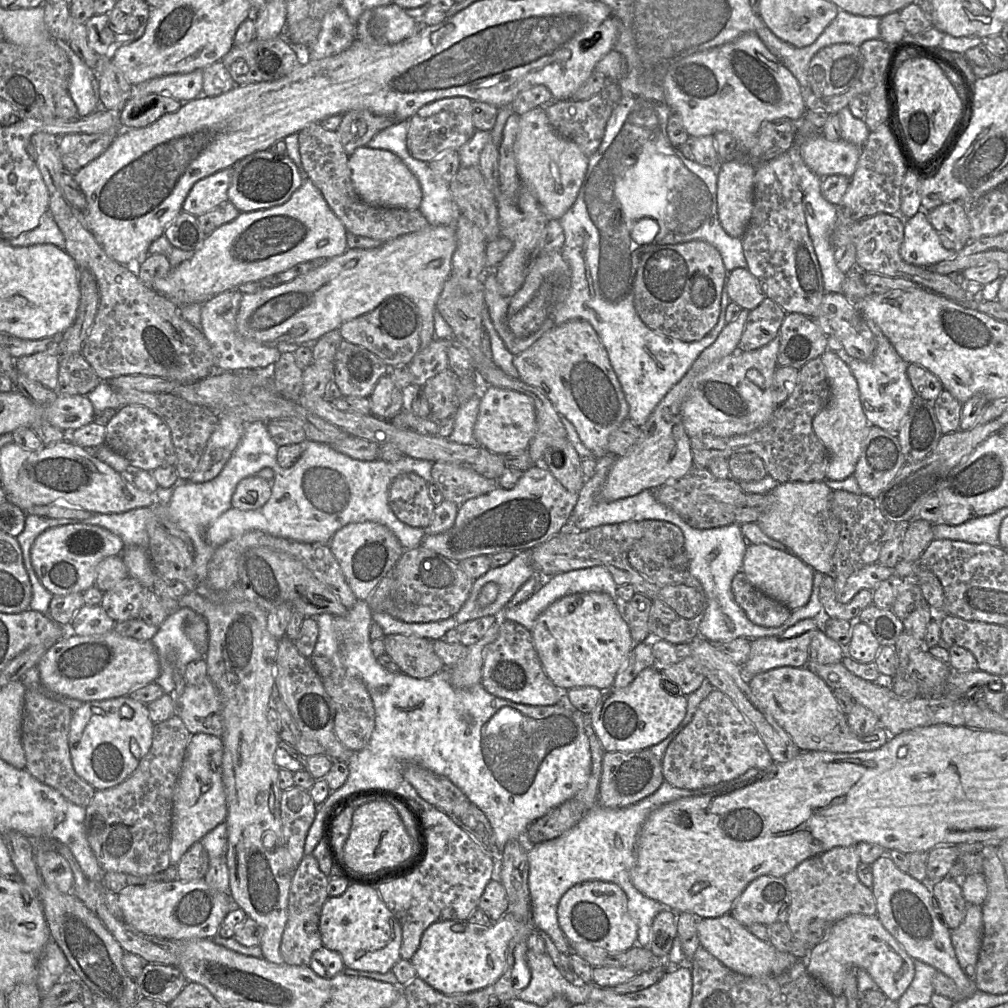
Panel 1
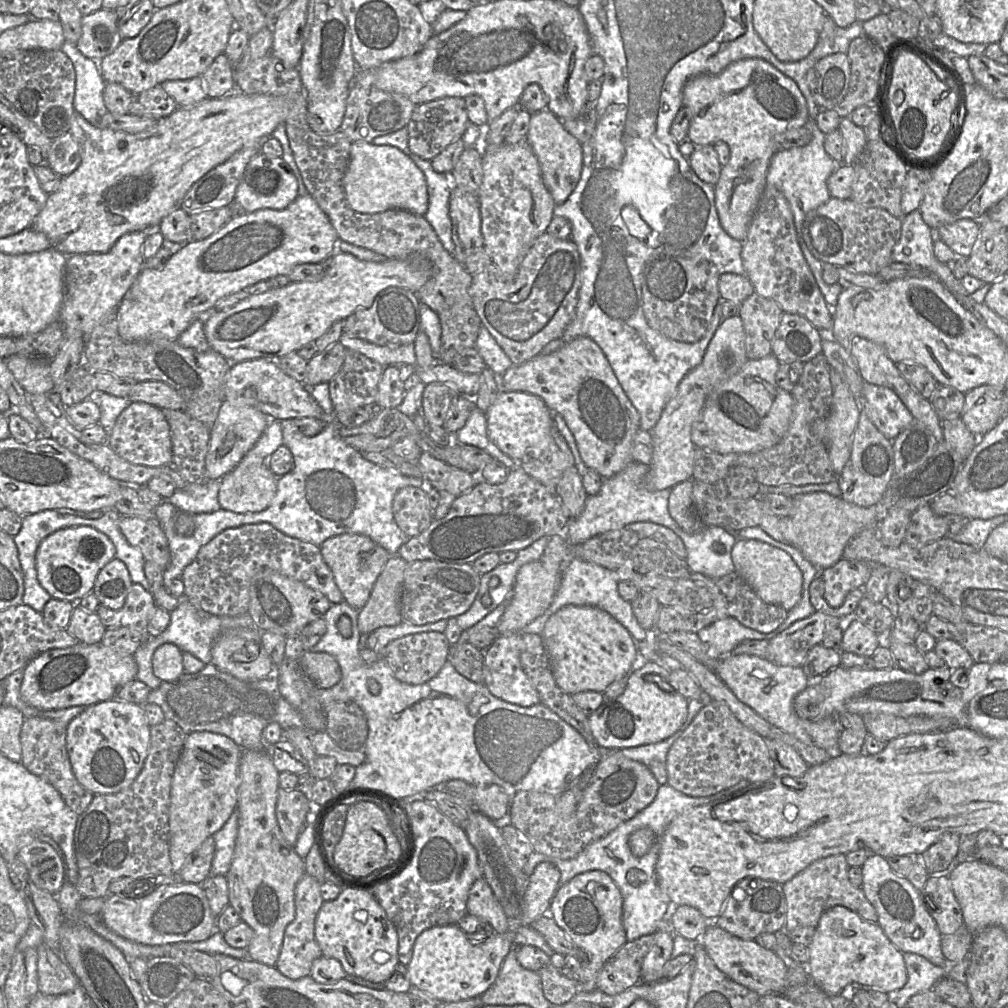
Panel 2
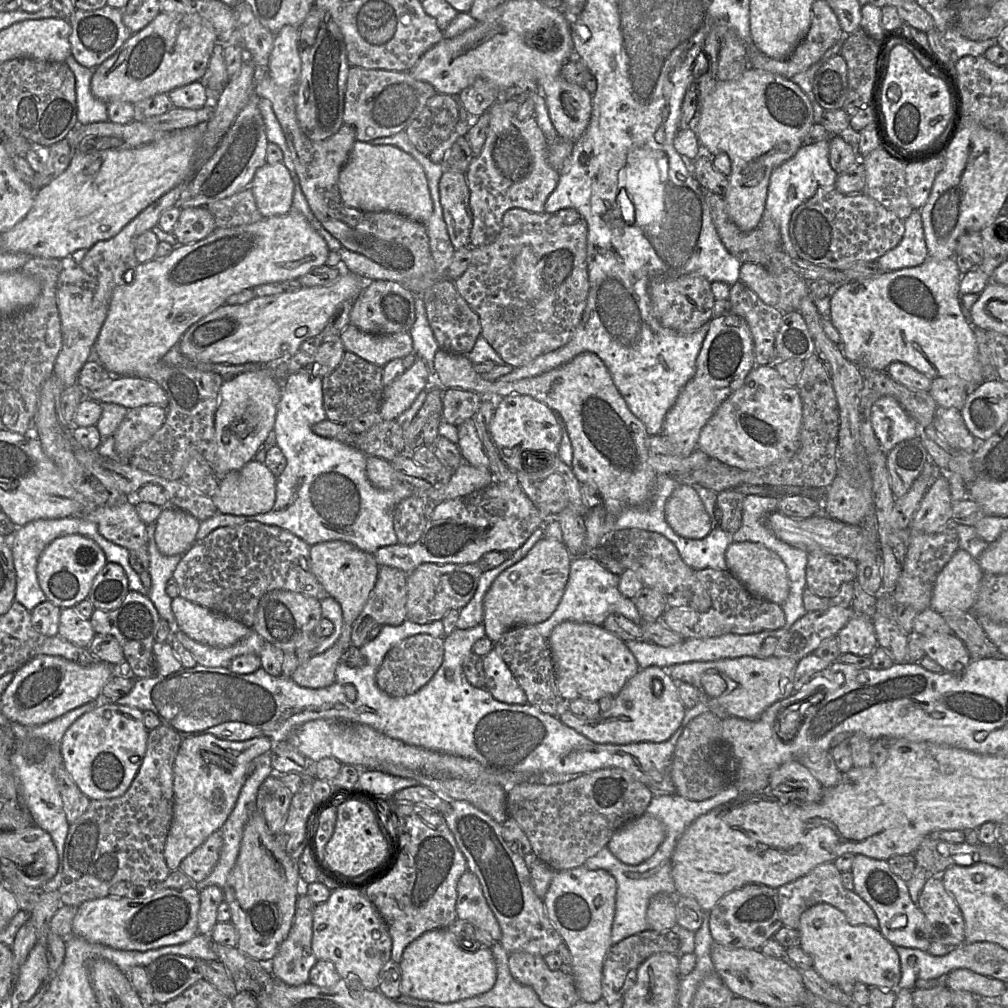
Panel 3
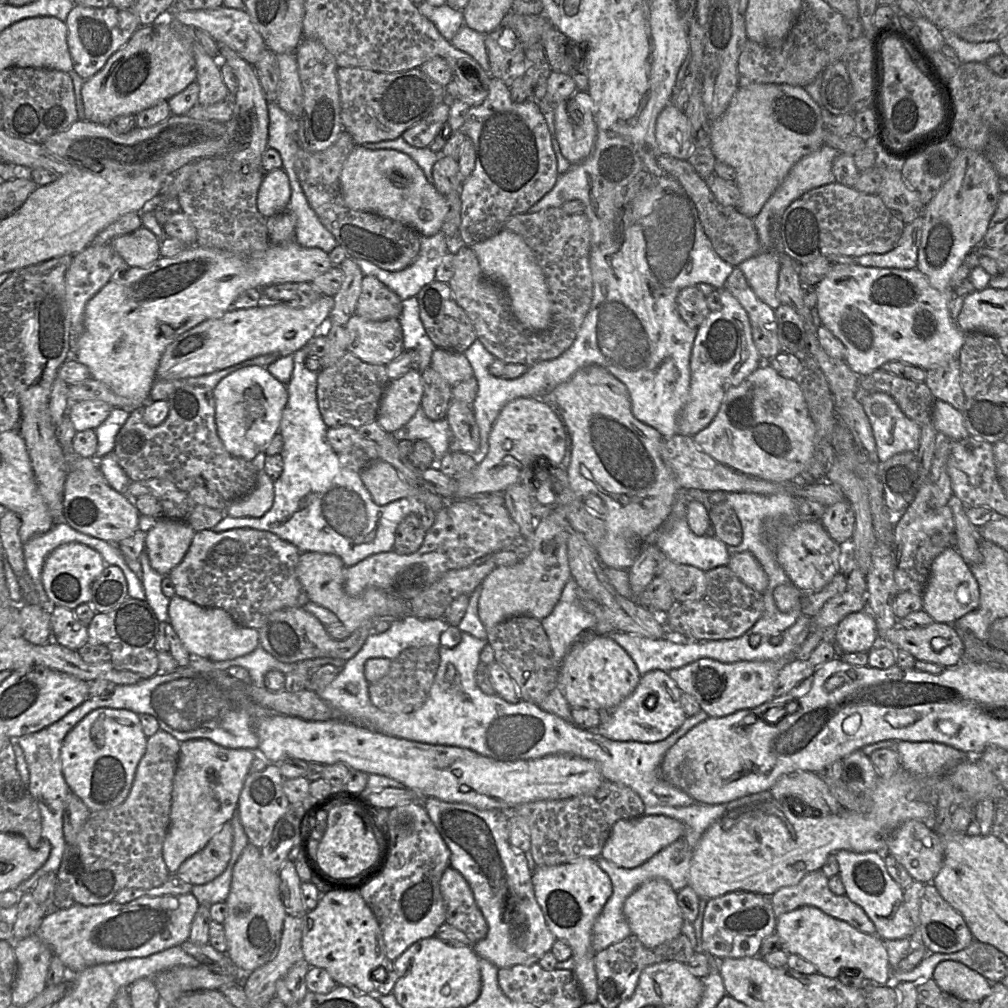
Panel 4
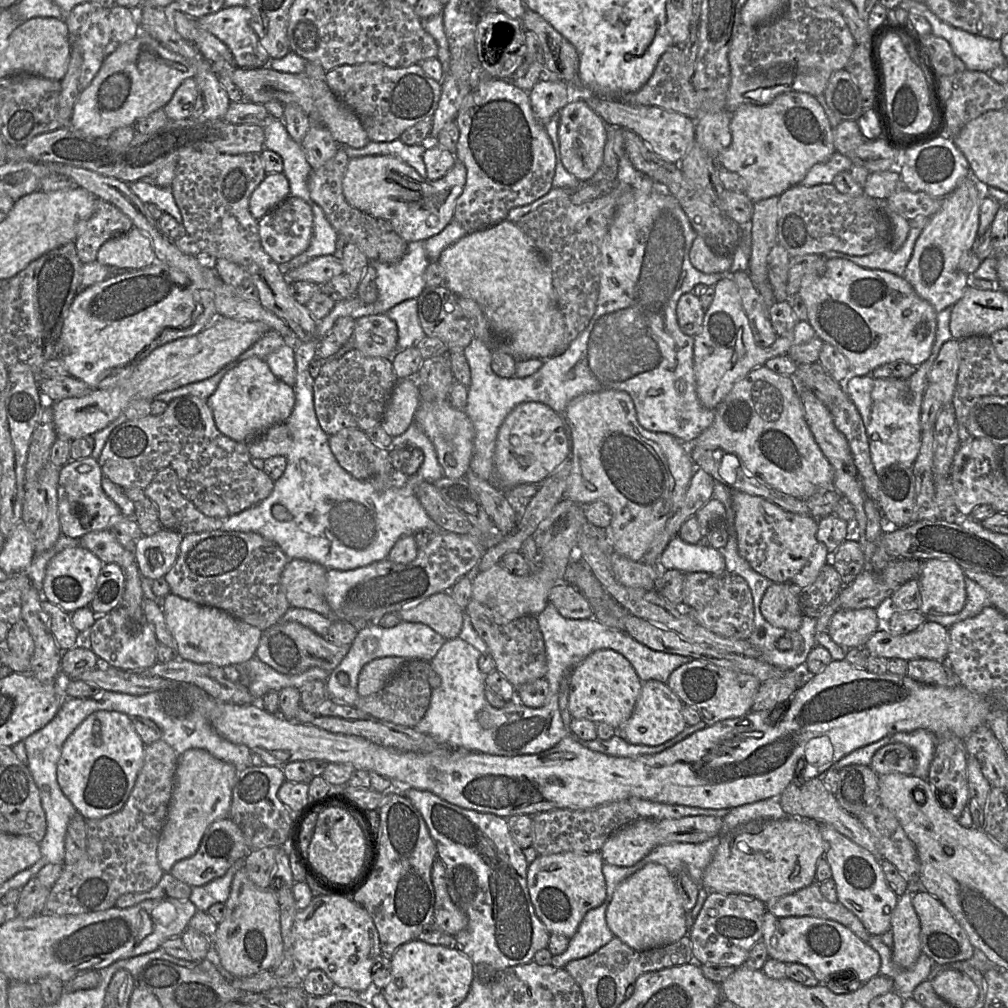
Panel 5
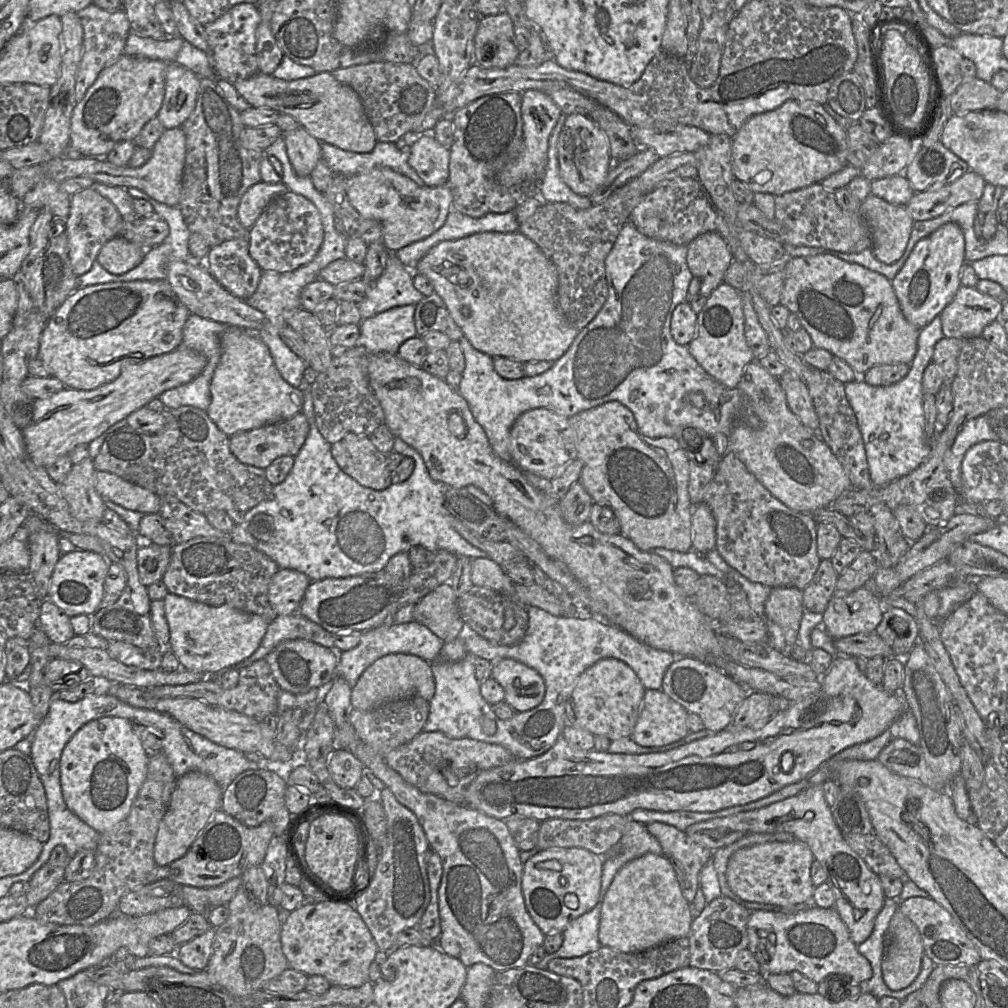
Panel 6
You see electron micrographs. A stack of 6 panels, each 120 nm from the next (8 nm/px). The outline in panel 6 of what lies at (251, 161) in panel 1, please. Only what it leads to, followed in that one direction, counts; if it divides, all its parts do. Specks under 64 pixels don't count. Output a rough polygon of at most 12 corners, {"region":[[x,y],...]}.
{"region":[[260,181],[243,194],[237,217],[253,227],[268,204],[288,191]]}

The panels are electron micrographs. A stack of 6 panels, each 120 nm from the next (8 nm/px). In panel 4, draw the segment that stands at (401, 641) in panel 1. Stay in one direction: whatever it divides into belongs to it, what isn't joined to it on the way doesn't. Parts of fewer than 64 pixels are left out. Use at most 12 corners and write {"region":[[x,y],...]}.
{"region":[[417,646],[391,660],[369,684],[371,702],[391,714],[428,697],[438,647]]}

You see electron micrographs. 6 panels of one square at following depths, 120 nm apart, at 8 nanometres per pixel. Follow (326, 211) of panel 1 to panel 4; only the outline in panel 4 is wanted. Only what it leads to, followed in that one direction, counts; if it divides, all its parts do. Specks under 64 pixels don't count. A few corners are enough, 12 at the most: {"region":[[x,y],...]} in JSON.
{"region":[[191,245],[85,307],[71,358],[151,401],[167,346],[248,289],[311,283],[329,253]]}

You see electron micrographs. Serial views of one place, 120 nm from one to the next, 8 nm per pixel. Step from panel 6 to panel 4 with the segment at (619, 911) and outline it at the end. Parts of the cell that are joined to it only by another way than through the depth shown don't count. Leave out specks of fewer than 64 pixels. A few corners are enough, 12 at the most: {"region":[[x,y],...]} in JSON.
{"region":[[664,879],[640,885],[623,913],[647,948],[682,934],[677,892]]}

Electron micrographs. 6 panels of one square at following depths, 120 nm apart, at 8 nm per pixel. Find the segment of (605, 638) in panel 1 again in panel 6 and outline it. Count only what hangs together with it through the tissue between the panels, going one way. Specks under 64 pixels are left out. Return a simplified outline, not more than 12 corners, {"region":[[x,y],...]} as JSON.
{"region":[[601,659],[579,677],[567,724],[631,738],[645,691],[627,664]]}

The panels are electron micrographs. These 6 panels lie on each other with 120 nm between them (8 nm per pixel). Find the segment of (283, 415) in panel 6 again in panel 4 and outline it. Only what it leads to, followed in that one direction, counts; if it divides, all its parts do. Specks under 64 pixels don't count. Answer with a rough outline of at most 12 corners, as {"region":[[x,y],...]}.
{"region":[[247,366],[213,389],[225,449],[253,461],[279,432],[287,386]]}

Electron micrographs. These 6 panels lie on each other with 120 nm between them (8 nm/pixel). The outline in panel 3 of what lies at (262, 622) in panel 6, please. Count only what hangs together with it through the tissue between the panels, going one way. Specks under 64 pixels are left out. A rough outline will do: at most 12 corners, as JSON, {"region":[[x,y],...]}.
{"region":[[181,596],[172,599],[176,629],[217,648],[251,628]]}

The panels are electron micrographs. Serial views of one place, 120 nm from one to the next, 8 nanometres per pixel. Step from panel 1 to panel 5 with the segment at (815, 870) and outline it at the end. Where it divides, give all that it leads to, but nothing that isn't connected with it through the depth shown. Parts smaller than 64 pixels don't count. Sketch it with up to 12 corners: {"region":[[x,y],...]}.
{"region":[[815,881],[772,898],[776,917],[810,916],[842,924],[866,943],[871,937],[851,911],[827,901]]}

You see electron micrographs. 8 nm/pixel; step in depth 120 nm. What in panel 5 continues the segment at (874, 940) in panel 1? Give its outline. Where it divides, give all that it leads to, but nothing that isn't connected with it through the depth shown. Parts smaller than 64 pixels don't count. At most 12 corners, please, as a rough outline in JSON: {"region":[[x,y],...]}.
{"region":[[766,911],[770,959],[819,983],[880,975],[879,954],[842,924]]}

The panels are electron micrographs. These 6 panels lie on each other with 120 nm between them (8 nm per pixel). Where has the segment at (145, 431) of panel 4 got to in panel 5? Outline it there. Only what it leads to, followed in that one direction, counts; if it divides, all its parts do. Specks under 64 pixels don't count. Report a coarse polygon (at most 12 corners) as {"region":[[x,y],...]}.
{"region":[[173,399],[126,420],[98,458],[122,488],[172,468],[192,501],[211,490],[238,514],[274,481],[207,401]]}

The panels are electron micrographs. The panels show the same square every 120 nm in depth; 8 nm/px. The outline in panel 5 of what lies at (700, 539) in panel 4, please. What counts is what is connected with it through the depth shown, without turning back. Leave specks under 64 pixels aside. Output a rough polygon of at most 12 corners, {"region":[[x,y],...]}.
{"region":[[673,537],[659,557],[660,570],[719,574],[722,553]]}

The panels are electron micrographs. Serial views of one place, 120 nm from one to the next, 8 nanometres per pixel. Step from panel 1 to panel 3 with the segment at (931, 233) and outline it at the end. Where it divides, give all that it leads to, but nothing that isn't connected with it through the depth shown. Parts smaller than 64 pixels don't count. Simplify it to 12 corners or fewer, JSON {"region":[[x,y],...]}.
{"region":[[920,210],[903,222],[899,244],[876,260],[884,271],[929,256]]}

